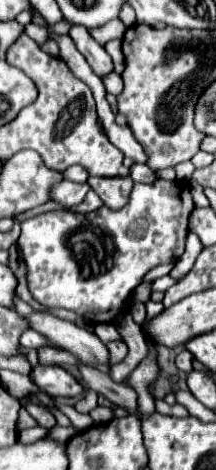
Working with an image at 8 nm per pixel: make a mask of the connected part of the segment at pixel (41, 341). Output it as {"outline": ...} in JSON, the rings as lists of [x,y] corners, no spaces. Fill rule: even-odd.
{"outline":[[[25,331],[25,339],[19,339],[19,343],[23,347],[31,347],[31,349],[37,349],[37,347],[57,347],[55,343],[51,343],[49,339],[45,339],[45,335],[41,335],[39,331]]]}

